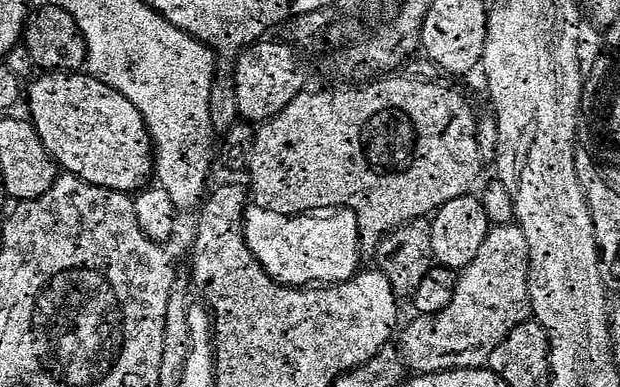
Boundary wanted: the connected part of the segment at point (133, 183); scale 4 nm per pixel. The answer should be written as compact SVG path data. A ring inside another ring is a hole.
M42 72L29 83L24 102L30 105L29 121L34 123L44 148L65 173L74 174L85 182L103 186L106 190L137 192L151 181L156 170L152 139L146 131L146 121L136 112L136 104L128 96L120 96L108 84L89 72Z

